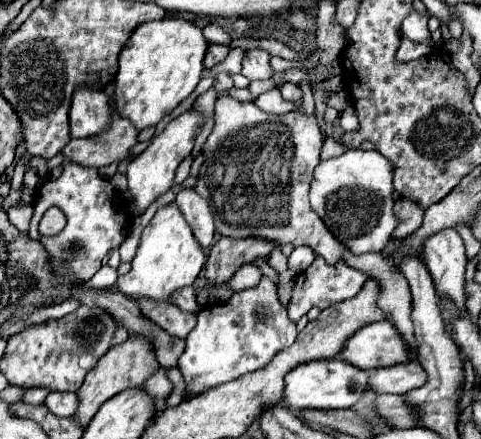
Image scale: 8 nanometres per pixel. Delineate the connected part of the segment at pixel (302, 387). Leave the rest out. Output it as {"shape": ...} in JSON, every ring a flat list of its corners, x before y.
{"shape":[[339,357,301,363,285,375,283,401,293,409,349,409,365,393,365,371]]}

